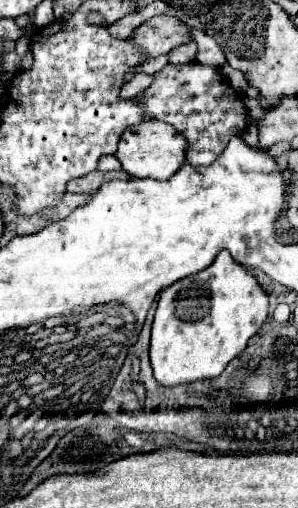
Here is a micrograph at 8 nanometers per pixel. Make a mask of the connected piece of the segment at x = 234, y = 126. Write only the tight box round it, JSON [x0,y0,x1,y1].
[139,62,247,164]

